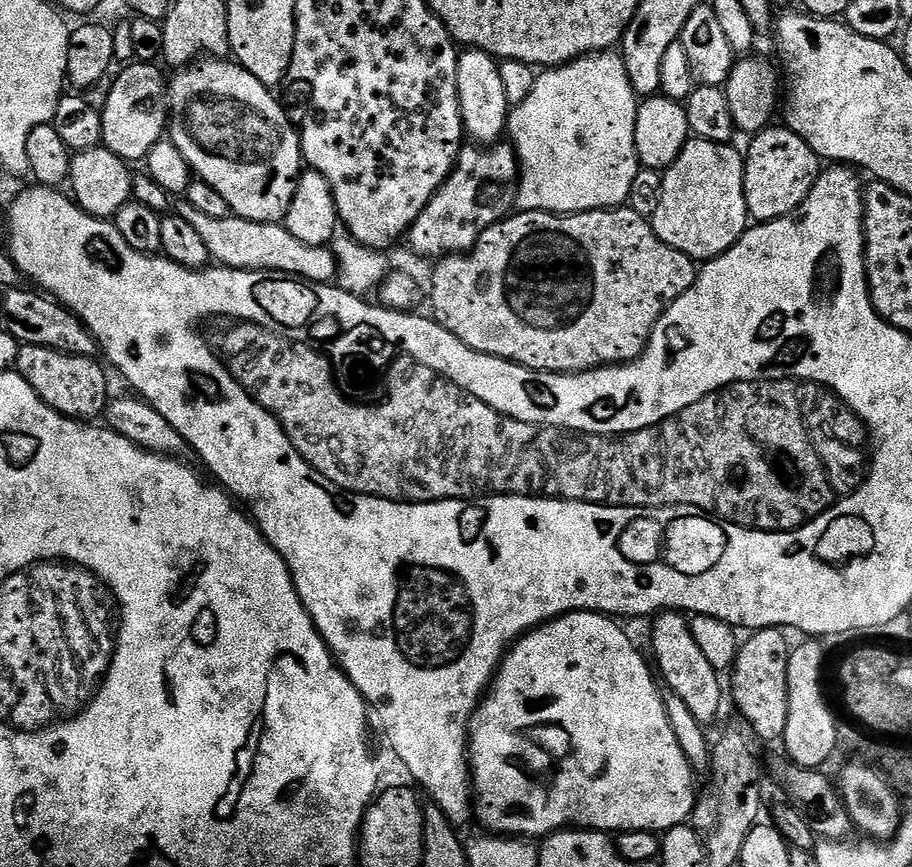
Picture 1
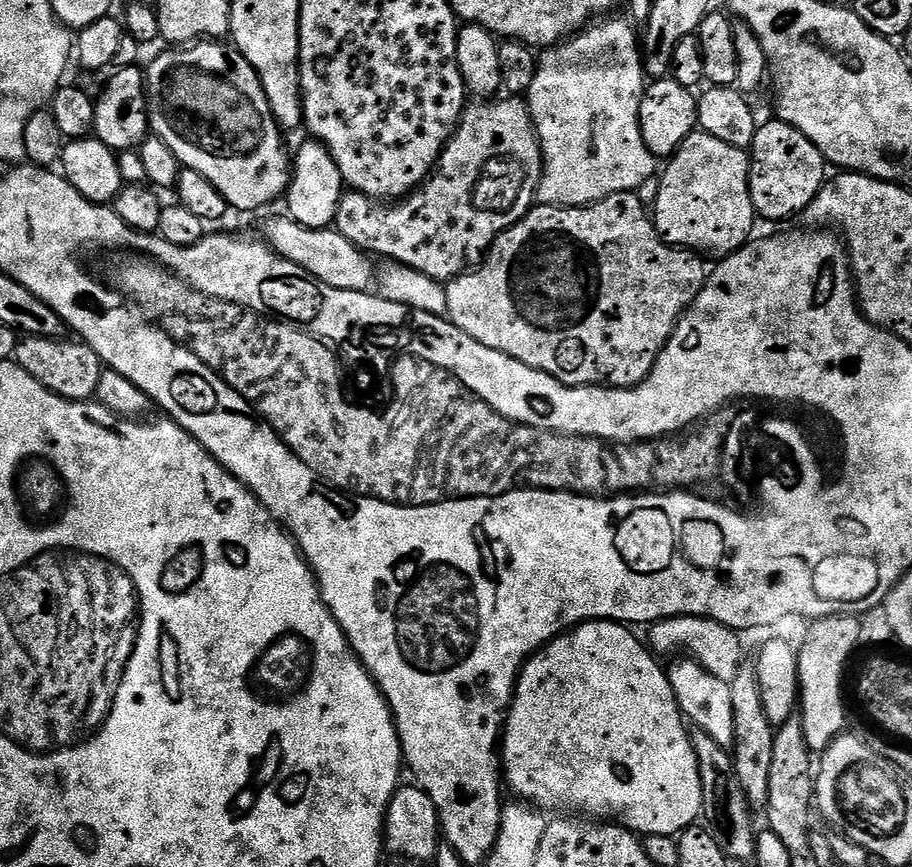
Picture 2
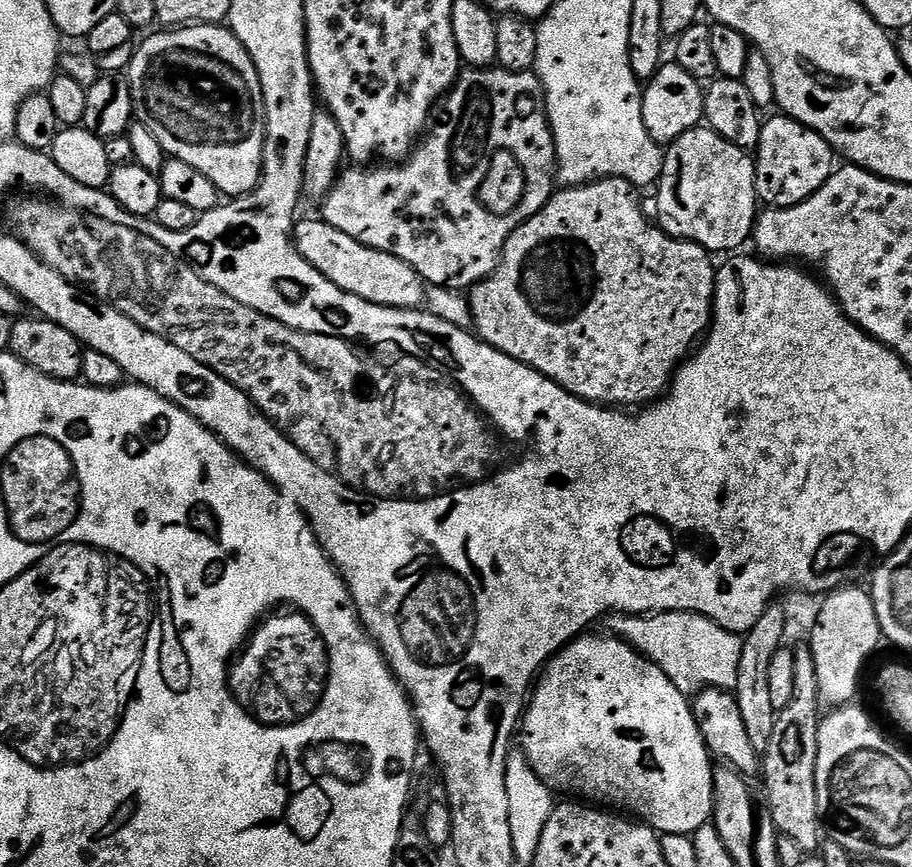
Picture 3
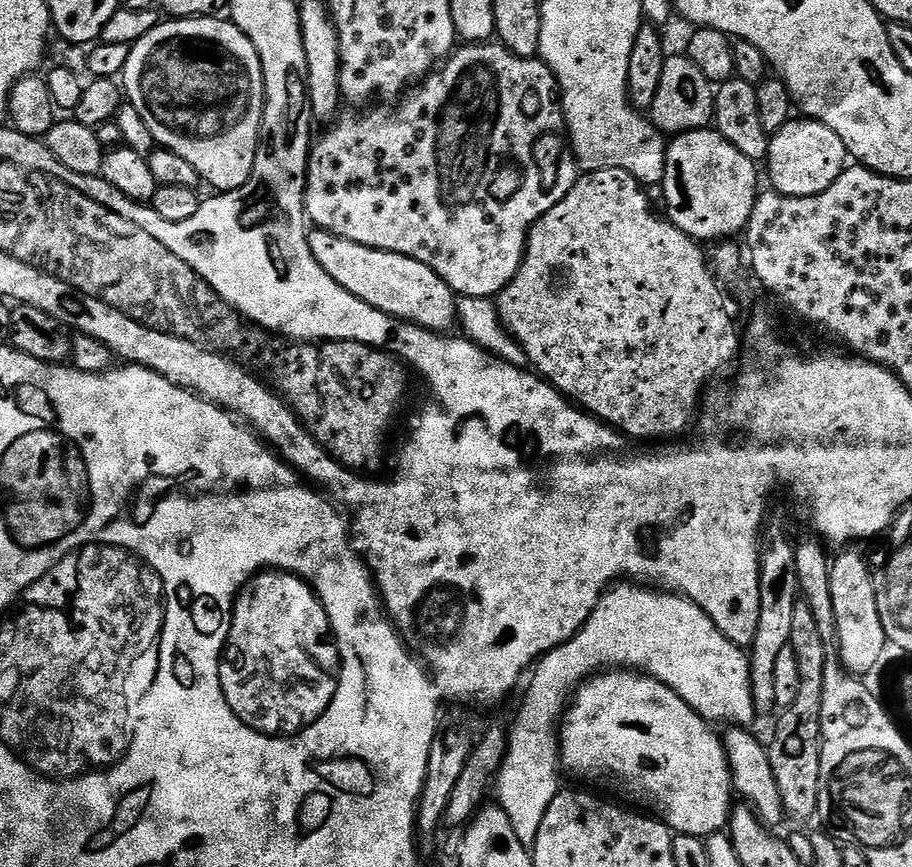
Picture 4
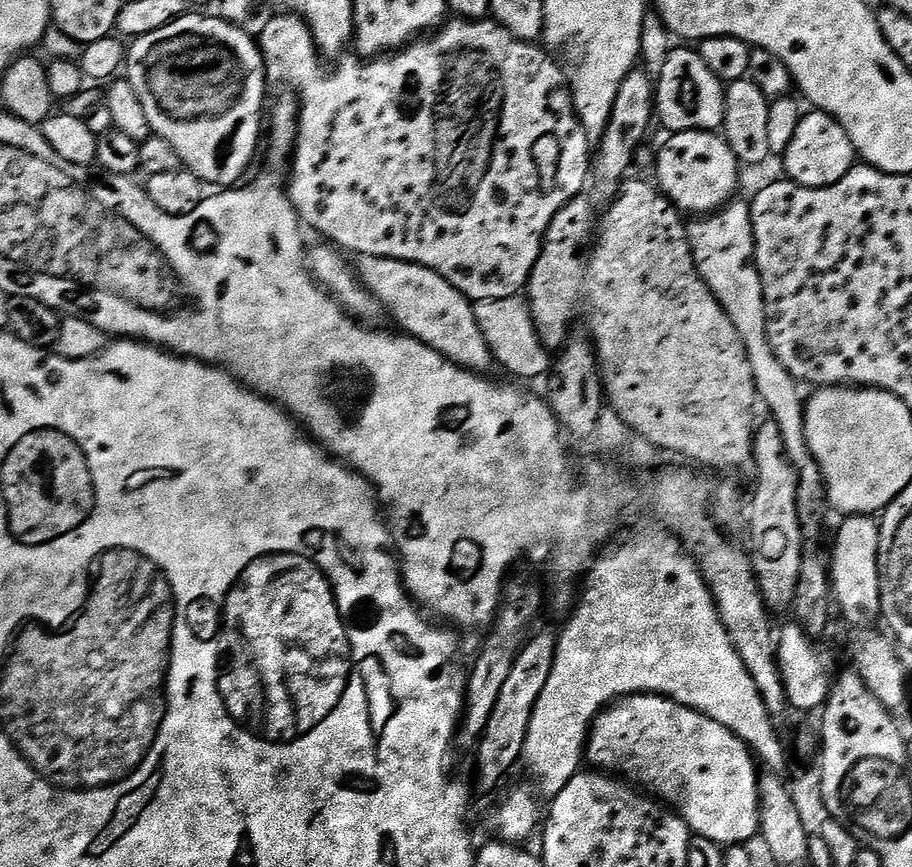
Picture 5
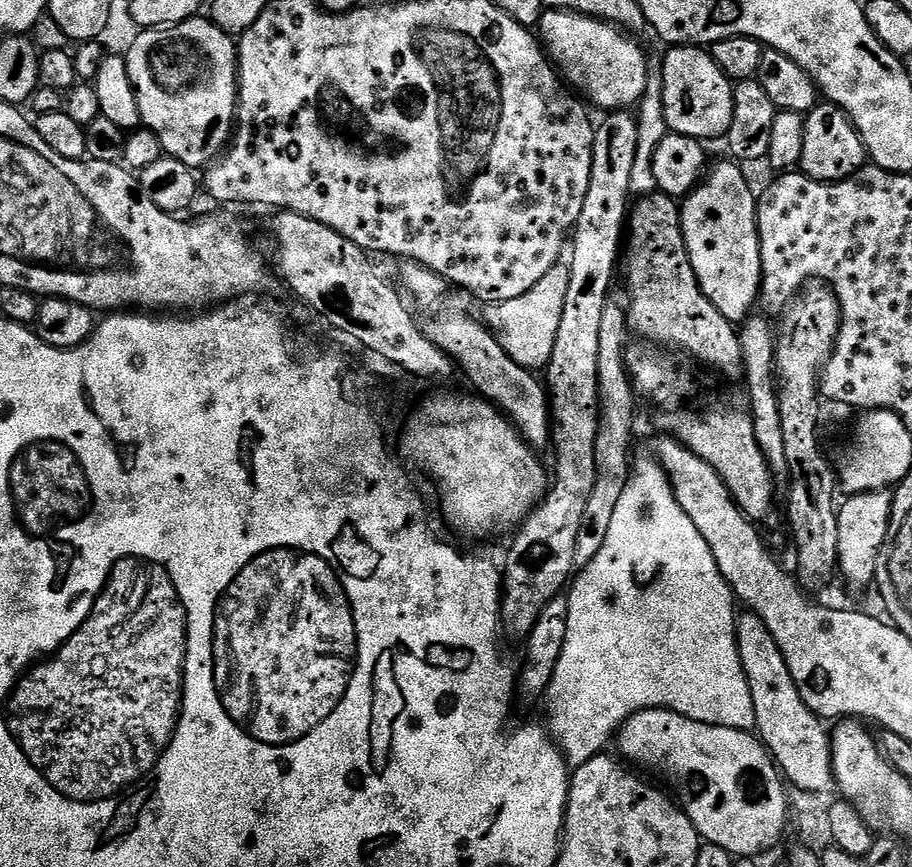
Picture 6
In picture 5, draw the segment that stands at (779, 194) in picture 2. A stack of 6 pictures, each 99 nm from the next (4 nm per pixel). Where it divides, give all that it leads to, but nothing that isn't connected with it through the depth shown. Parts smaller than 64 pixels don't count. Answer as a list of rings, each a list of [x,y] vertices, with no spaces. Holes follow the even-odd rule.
[[[815,110],[805,111],[801,115],[797,130],[782,157],[787,179],[807,188],[834,186],[834,182],[846,178],[846,174],[858,160],[854,146],[850,142],[850,134],[842,130],[842,126],[833,116]]]

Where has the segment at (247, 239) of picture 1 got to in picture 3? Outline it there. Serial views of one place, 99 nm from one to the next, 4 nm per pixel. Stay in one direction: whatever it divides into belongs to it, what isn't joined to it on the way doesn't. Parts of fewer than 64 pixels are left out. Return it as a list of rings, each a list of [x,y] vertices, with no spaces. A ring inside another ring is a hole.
[[[297,219],[294,233],[296,248],[334,286],[362,298],[366,302],[381,304],[387,308],[420,308],[426,300],[426,285],[420,275],[402,258],[394,254],[386,254],[374,250],[370,246],[362,246],[362,242],[354,242],[350,234],[342,234],[342,230],[334,230],[324,219]]]

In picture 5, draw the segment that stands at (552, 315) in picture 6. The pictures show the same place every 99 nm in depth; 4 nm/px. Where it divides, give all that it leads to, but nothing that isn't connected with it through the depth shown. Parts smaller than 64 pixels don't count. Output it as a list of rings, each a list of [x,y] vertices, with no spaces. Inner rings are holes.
[[[511,296],[497,300],[478,300],[473,303],[472,309],[478,330],[482,330],[482,338],[486,338],[486,346],[490,346],[493,361],[499,367],[501,364],[510,375],[520,380],[536,380],[539,376],[544,378],[549,375],[550,352],[540,340],[527,299]]]

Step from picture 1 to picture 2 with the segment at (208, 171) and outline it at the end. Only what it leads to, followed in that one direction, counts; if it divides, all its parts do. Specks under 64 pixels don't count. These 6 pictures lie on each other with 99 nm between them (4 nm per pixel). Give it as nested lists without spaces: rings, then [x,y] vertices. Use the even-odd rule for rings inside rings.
[[[207,38],[164,51],[168,52],[162,53],[146,68],[148,123],[154,135],[174,150],[183,167],[198,170],[198,174],[210,178],[210,182],[218,186],[222,198],[226,198],[229,209],[256,212],[274,203],[279,196],[281,199],[288,191],[290,156],[284,153],[284,140],[280,137],[282,129],[270,110],[270,102],[254,66],[250,66],[250,62],[246,62],[244,55],[231,43]],[[240,132],[256,132],[256,144],[260,144],[256,156],[248,156],[248,160],[240,160],[236,148],[232,148],[232,140],[236,140]]]

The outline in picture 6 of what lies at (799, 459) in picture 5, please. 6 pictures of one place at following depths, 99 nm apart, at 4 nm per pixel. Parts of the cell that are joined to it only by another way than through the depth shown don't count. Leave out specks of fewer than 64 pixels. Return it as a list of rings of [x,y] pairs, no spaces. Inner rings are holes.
[[[726,160],[726,162],[718,163],[712,170],[707,173],[707,176],[697,185],[696,188],[692,190],[685,197],[683,204],[681,205],[681,216],[680,222],[683,226],[683,238],[687,243],[688,257],[691,259],[692,269],[695,271],[695,276],[699,280],[700,289],[703,293],[710,298],[710,302],[714,303],[715,308],[723,314],[727,320],[731,321],[733,324],[743,323],[744,320],[748,318],[753,313],[753,306],[757,305],[759,295],[760,295],[760,284],[761,284],[761,242],[760,242],[760,230],[757,227],[757,214],[759,212],[758,199],[752,196],[752,193],[742,175],[739,163],[732,160]]]

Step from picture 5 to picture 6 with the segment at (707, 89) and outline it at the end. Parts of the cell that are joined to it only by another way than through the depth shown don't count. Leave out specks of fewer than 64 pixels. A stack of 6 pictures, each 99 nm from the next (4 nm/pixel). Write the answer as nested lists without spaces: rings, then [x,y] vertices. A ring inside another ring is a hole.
[[[672,46],[667,51],[662,56],[662,102],[669,129],[701,142],[727,137],[734,118],[733,81],[703,47]]]

